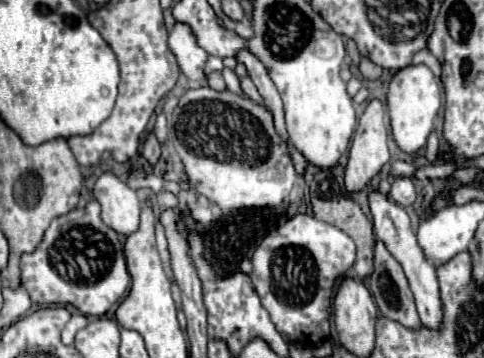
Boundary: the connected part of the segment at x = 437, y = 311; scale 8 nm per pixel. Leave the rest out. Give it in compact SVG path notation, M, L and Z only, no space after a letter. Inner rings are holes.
M373 191L369 195L369 207L371 207L371 215L373 215L373 231L375 231L375 235L385 243L387 251L401 263L401 267L405 271L409 287L411 287L411 291L415 295L415 303L417 303L417 311L419 311L423 327L439 329L439 325L443 325L443 303L441 303L441 297L439 297L439 283L437 283L435 267L431 263L427 263L421 247L417 245L415 233L411 231L409 215L405 213L403 207L399 207L395 201L387 199L379 191Z

